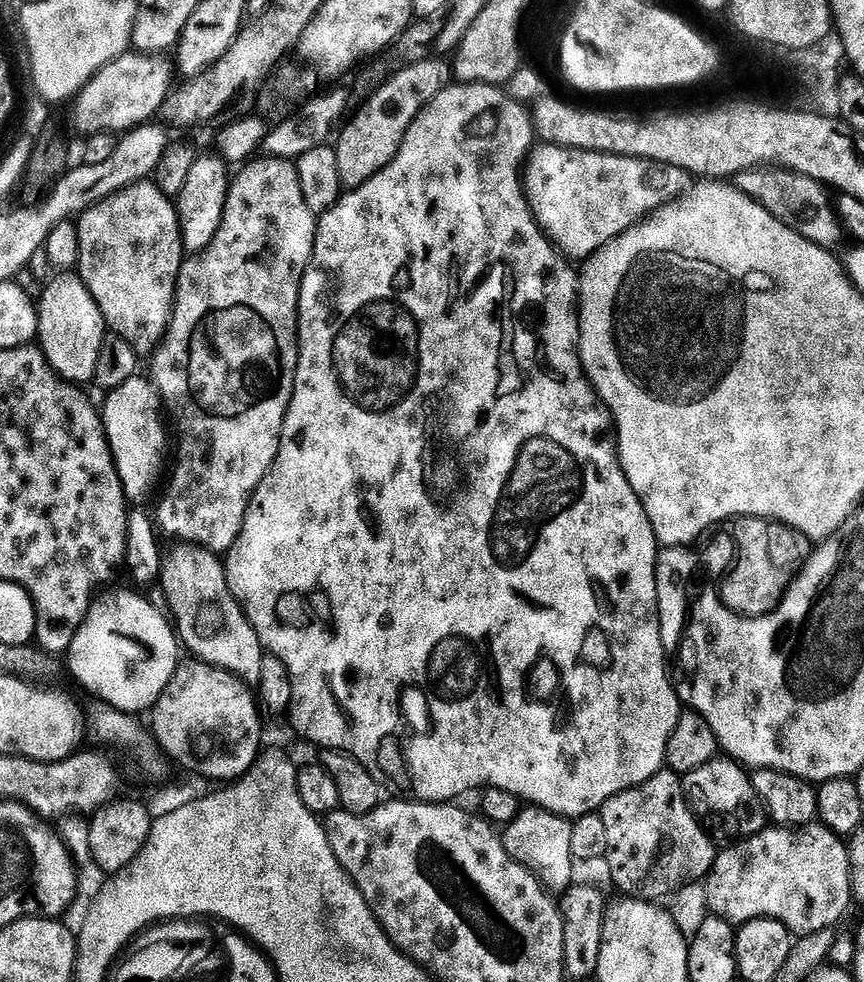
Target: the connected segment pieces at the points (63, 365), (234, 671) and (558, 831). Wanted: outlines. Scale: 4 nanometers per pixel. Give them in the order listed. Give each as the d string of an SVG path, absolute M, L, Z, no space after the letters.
M60 274L48 284L44 297L38 300L38 347L59 376L77 386L91 385L96 378L98 350L106 335L104 315L94 302L90 290L76 274Z
M179 543L176 548L167 549L161 566L159 587L164 587L164 596L168 599L167 611L174 621L174 631L183 647L192 651L191 655L201 664L209 664L238 677L245 682L259 681L262 674L262 658L265 650L260 645L258 634L250 626L240 603L232 597L228 589L228 576L224 573L224 566L219 555L207 552L195 545Z
M525 807L502 832L504 848L518 863L528 869L552 894L563 894L572 887L571 832L573 821L567 816L548 812L545 808Z

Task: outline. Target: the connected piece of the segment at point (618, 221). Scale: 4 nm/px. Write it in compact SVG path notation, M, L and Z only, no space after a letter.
M555 146L533 147L522 169L522 179L524 181L524 192L528 195L528 205L534 214L534 218L538 222L538 226L544 231L545 236L556 245L557 249L572 262L583 262L587 260L588 257L596 253L599 248L605 248L611 240L617 240L624 232L628 232L631 228L635 228L637 224L643 222L652 215L652 213L658 211L664 205L674 200L679 200L681 196L689 191L690 187L689 173L683 172L678 166L666 164L659 168L654 166L651 160L639 160L633 156L612 156L609 153L604 152L572 151L566 148L557 148Z

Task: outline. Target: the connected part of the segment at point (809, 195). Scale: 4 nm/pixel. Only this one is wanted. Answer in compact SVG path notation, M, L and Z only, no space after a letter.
M755 168L739 172L734 178L734 184L754 203L768 210L774 218L788 224L799 236L827 249L839 242L842 225L839 215L834 211L833 201L832 204L828 201L829 189L814 178L806 178L806 174L798 174L785 168Z

